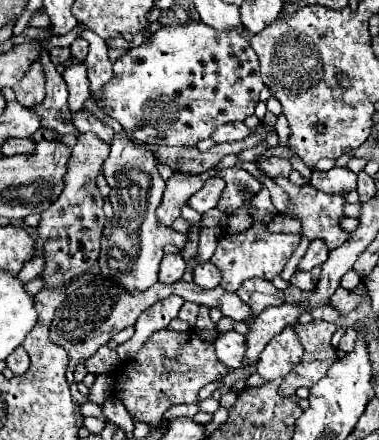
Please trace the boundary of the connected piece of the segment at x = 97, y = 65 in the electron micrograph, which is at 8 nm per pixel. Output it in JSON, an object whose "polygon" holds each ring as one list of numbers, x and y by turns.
{"polygon":[[91,30,81,32,81,38,89,42,89,56,85,58,85,66,89,74,89,90,97,100,101,100,101,88,113,76,111,60,107,56,107,46,105,46,105,40,95,36,95,32]]}

